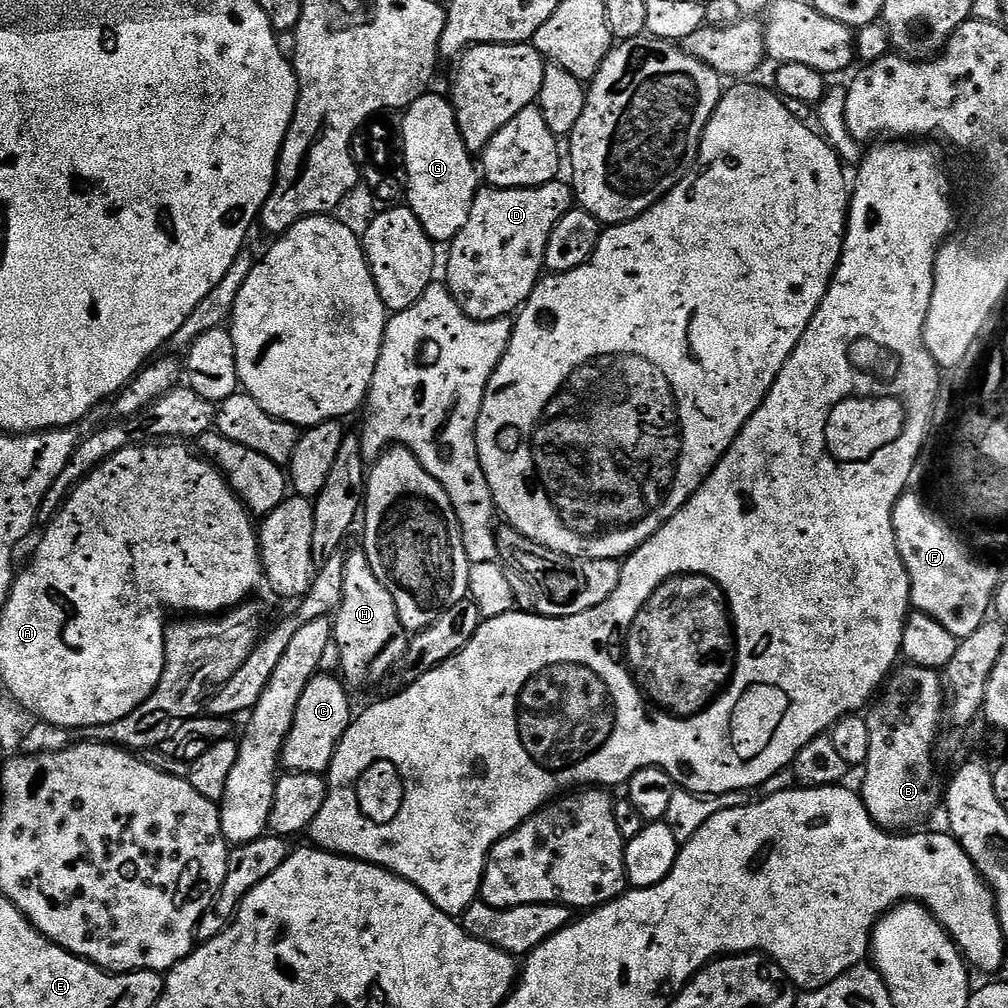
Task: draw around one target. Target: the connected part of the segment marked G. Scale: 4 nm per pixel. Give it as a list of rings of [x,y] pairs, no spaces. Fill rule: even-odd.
[[[429,90],[424,93],[424,95],[419,96],[419,98],[409,106],[409,108],[403,109],[402,119],[400,122],[400,142],[404,150],[404,159],[402,161],[402,172],[408,175],[408,180],[406,179],[406,204],[407,207],[411,208],[412,213],[418,218],[418,222],[422,222],[422,226],[426,230],[426,234],[434,242],[451,242],[454,237],[458,234],[458,230],[462,230],[462,226],[466,226],[466,218],[470,218],[470,206],[474,202],[476,193],[478,191],[478,183],[476,184],[476,176],[478,180],[478,168],[472,165],[472,160],[474,160],[473,153],[468,151],[466,142],[462,142],[462,134],[460,132],[460,127],[456,121],[456,111],[452,108],[451,99],[447,95],[439,96],[435,90]]]

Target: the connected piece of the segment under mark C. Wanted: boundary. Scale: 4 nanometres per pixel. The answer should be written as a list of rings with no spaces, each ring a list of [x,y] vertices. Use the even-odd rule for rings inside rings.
[[[317,674],[309,680],[306,690],[302,690],[302,698],[298,698],[298,710],[294,714],[290,734],[286,734],[286,742],[280,751],[280,764],[283,767],[286,766],[285,769],[288,772],[327,773],[329,766],[332,765],[334,754],[338,750],[338,742],[342,742],[348,725],[354,719],[354,711],[352,712],[352,704],[348,701],[347,691],[349,692],[349,689],[346,687],[345,681],[332,674]]]

